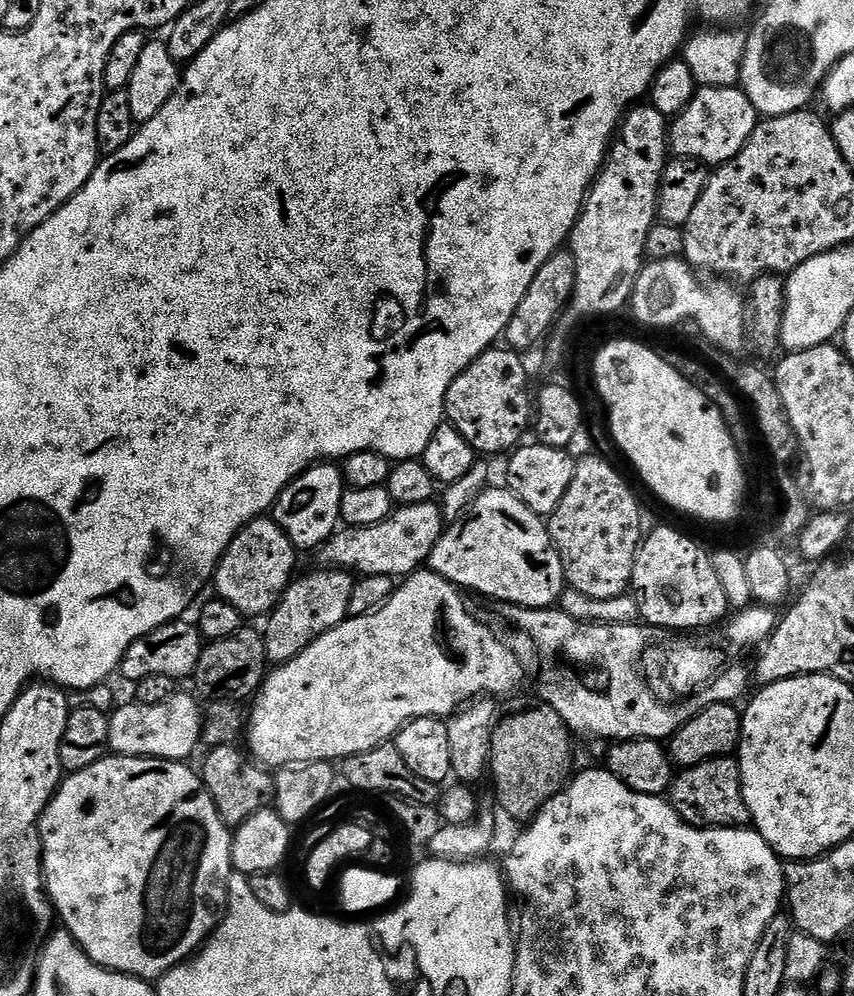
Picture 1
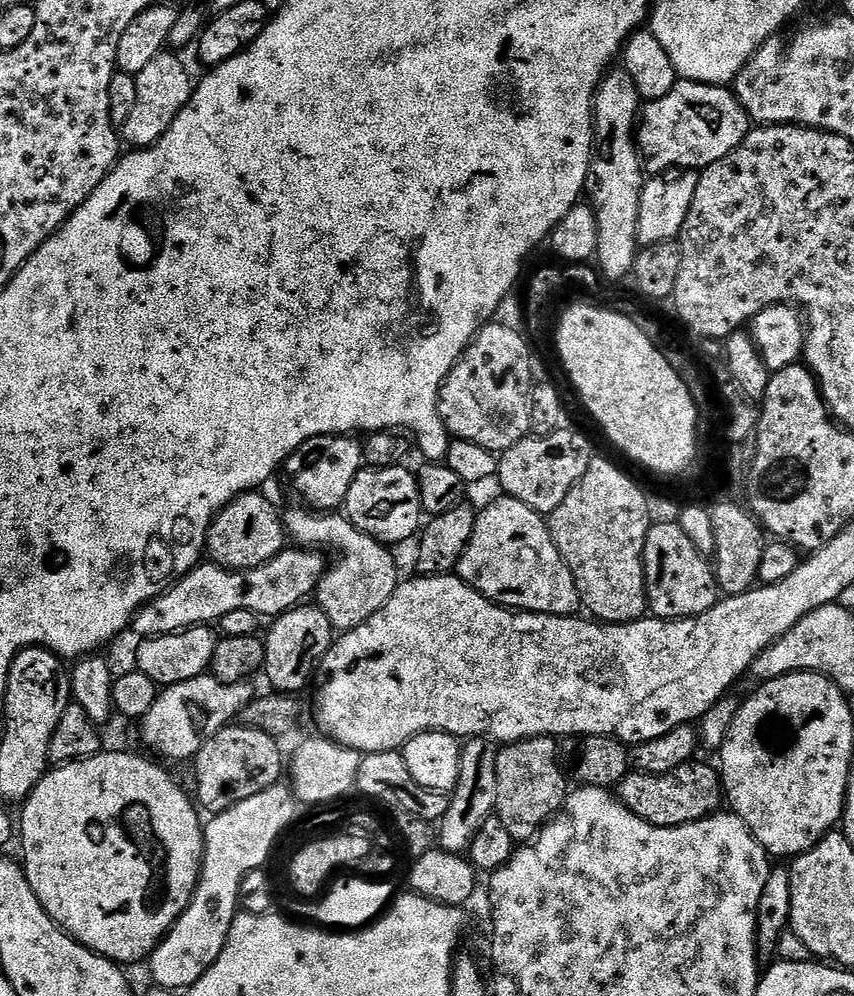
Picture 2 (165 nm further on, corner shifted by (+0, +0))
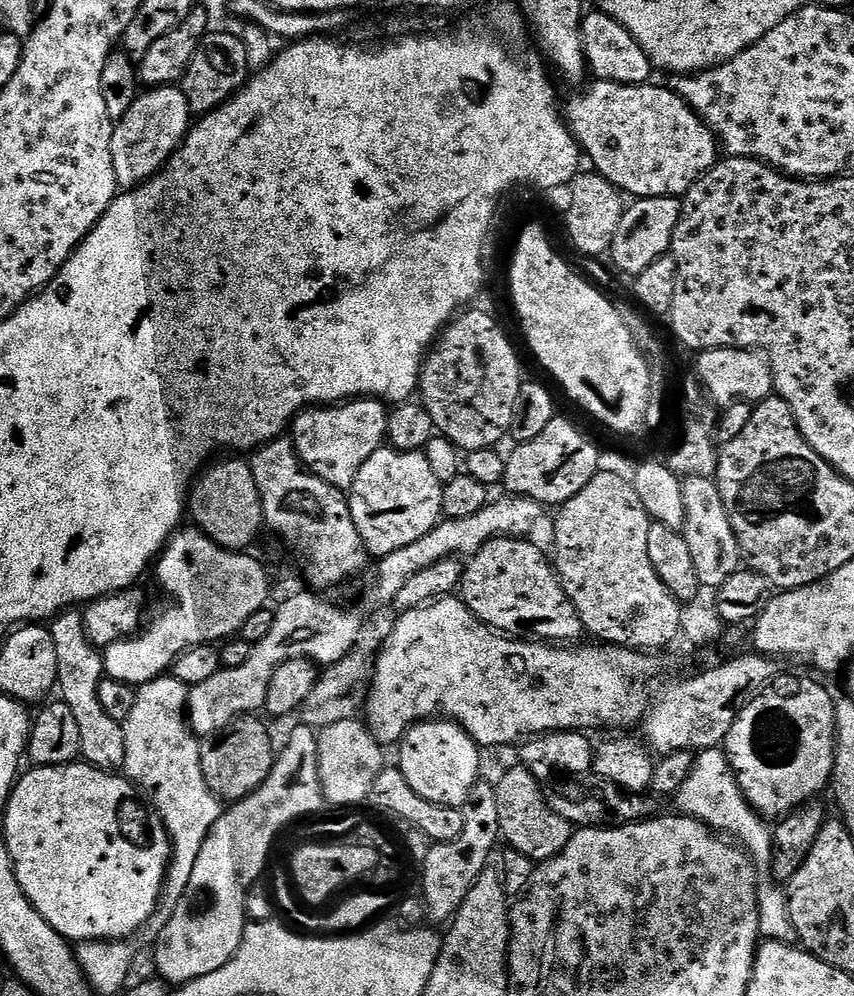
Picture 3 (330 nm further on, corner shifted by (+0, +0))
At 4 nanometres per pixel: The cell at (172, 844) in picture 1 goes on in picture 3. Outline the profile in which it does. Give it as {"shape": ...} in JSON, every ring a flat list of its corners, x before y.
{"shape":[[83,762,29,769,16,780,16,789,4,808,2,832,24,897,69,942,127,941,147,925,164,892,168,863,172,861,172,839,164,824,123,774]]}

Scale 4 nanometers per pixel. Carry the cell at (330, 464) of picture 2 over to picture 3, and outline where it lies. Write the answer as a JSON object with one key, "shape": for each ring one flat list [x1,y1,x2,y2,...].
{"shape":[[357,398,331,406,313,406,299,412,290,425,290,441,297,458,309,472,347,490,352,487,358,470,366,466,366,458,382,447,386,440,389,409,383,400]]}

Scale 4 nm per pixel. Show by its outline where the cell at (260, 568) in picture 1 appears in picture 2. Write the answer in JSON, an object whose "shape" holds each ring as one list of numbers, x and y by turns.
{"shape":[[263,491,244,492,240,497,232,503,228,504,216,514,212,520,211,526,208,528,208,542,206,552,215,563,221,568,230,568,234,572,245,572,247,568,257,568,266,562,270,562,286,547,286,535,281,513,270,501,264,497]]}

